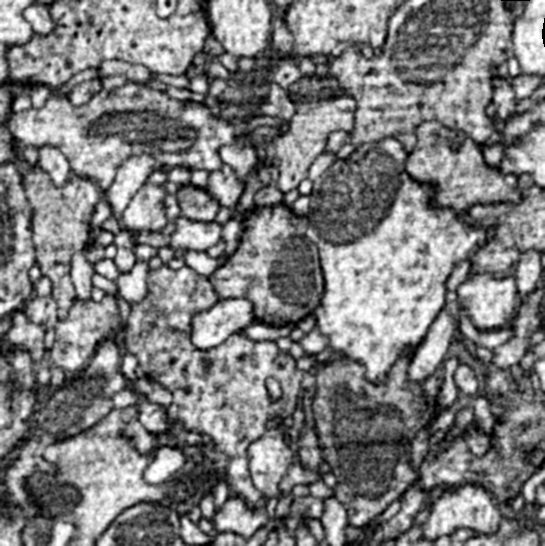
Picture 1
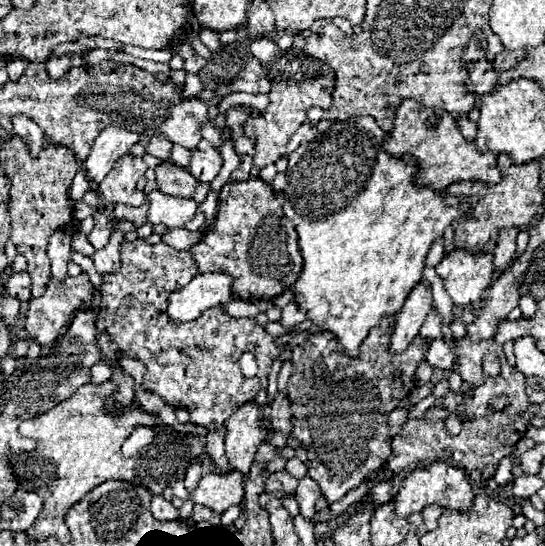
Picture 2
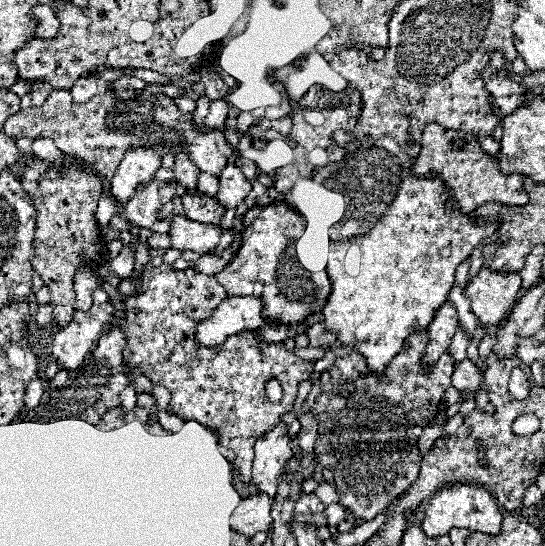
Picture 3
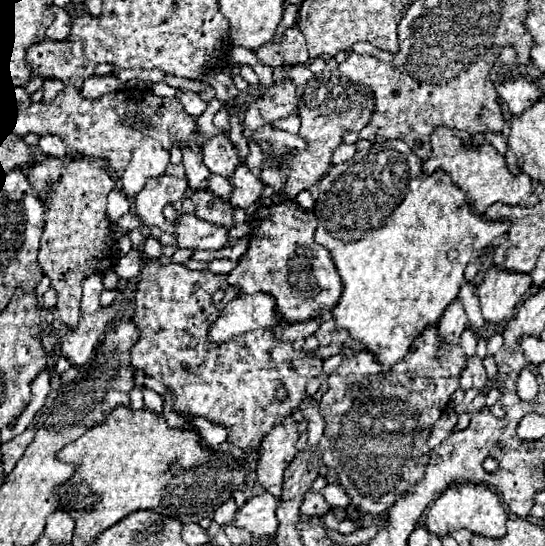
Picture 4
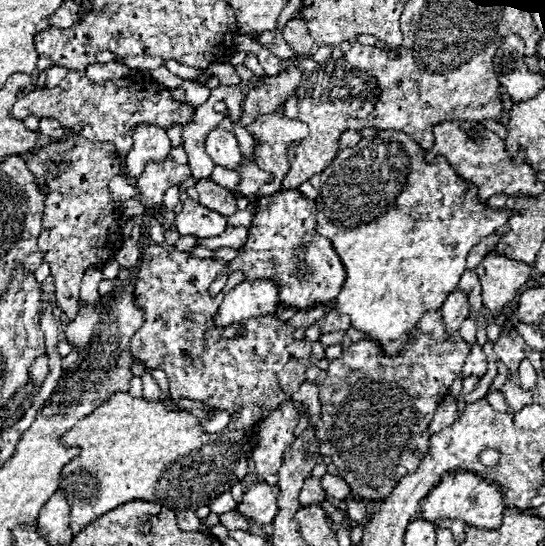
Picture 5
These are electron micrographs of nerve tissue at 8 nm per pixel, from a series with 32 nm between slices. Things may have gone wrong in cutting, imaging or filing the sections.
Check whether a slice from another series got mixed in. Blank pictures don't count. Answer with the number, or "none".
none

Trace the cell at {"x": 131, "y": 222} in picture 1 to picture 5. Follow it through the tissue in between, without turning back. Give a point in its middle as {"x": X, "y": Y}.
{"x": 157, "y": 177}

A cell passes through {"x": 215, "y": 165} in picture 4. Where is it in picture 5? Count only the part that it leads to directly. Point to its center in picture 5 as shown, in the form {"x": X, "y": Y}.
{"x": 222, "y": 145}

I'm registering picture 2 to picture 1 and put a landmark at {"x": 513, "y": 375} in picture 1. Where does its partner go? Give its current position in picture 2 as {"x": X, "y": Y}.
{"x": 487, "y": 353}

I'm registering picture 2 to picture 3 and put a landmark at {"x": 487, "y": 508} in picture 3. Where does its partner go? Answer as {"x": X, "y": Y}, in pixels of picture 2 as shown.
{"x": 460, "y": 486}

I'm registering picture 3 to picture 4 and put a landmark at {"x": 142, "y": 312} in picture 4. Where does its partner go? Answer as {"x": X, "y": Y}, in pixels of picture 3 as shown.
{"x": 135, "y": 313}

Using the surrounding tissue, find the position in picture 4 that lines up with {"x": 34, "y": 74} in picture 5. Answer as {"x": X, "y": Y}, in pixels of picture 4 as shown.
{"x": 32, "y": 89}

